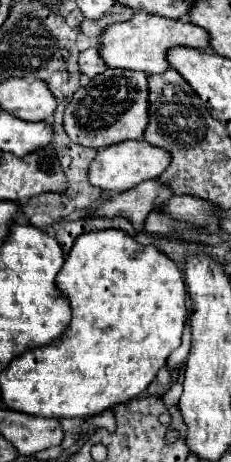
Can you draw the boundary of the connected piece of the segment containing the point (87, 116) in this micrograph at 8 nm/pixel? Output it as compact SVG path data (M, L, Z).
M109 68L97 74L87 86L79 88L65 108L65 132L73 142L89 148L105 148L123 140L143 138L149 122L149 90L147 74L133 70Z

